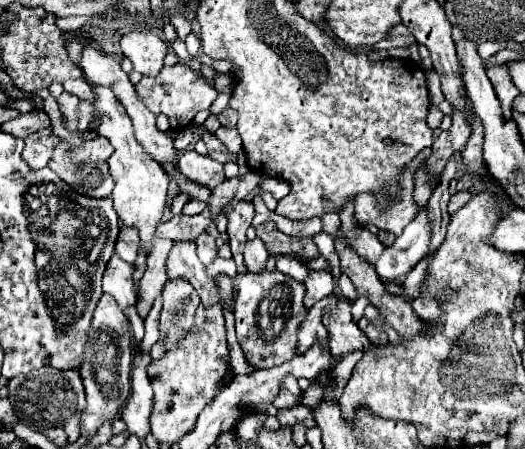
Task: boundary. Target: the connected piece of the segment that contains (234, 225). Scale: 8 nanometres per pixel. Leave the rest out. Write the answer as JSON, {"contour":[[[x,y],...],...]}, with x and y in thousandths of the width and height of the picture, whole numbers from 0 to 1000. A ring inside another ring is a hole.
{"contour":[[[453,450],[446,468],[434,477],[434,526],[438,526],[438,557],[442,575],[450,579],[453,610],[469,610],[469,592],[461,579],[461,557],[469,543],[469,512],[476,508],[484,486],[484,454],[480,450]]]}

